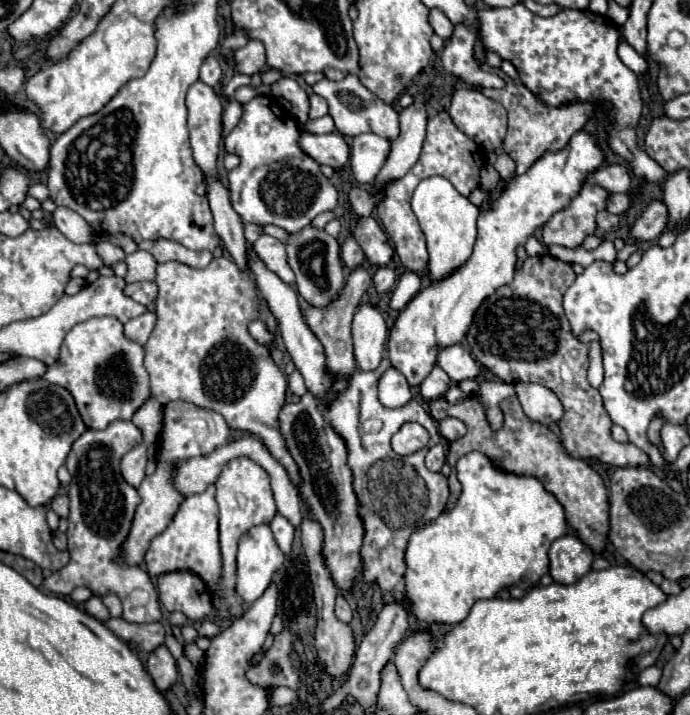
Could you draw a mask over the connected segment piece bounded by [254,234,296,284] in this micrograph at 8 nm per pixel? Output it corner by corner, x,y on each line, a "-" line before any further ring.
262,234
256,242
254,242
254,252
260,256
260,260
278,274
278,278
286,284
294,284
296,276
292,272
292,268
288,266
288,258
286,258
286,248
280,240

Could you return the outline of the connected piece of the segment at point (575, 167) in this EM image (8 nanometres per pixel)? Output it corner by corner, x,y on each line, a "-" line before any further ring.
574,134
568,148
560,152
548,152
526,174
516,176
502,194
494,200
488,212
478,216
478,238
470,260
440,282
432,282
426,290
418,292
408,306
400,312
388,338
388,358
396,370
400,370
410,386
420,386
428,372
436,364
438,346
458,344
480,302
496,288
508,284
514,276
516,246
542,226
556,210
568,206
568,202
580,192
584,178
602,166
602,150
596,146
590,134

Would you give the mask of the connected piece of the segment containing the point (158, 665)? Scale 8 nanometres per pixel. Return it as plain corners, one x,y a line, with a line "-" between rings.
160,644
154,652
150,652
148,658
148,672
160,692
166,692
178,678
178,668
176,660
166,648
166,644

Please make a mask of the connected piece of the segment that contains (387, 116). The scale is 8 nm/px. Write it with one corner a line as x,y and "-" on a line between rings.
348,74
344,80
340,82
332,82
332,80
320,80
314,86
314,92
322,98
326,98
328,108
330,108
330,116
334,118
336,128
344,134
344,136
356,136
362,132
372,132
378,134
386,140
396,140
398,138
398,110
394,110
394,106
386,104
384,100
380,100
376,94
372,94
354,74

